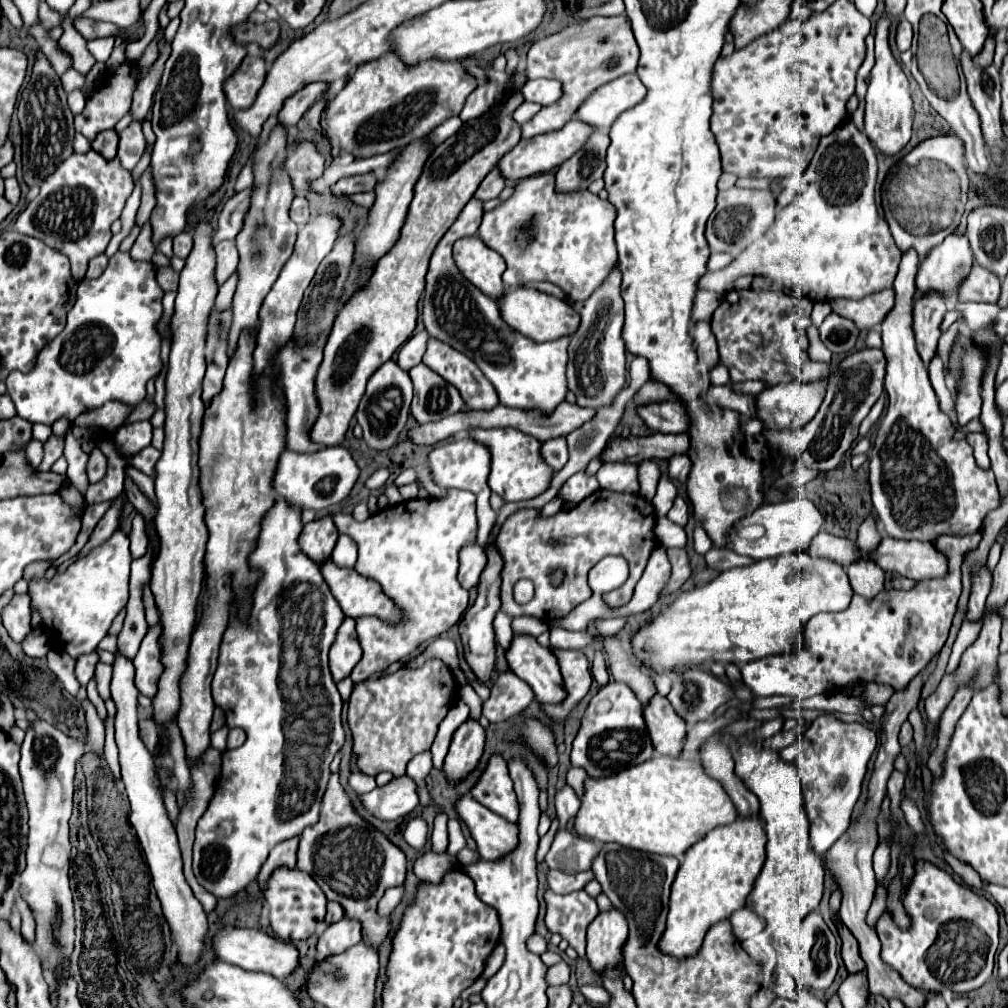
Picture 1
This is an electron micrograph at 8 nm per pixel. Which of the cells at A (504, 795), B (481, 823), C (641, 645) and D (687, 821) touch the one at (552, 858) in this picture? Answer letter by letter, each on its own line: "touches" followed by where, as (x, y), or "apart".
A: apart
B: apart
C: apart
D: touches (583, 836)

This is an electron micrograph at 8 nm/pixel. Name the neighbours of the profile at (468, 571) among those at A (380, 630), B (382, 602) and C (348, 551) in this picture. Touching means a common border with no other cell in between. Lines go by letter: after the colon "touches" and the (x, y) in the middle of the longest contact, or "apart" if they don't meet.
A: touches (459, 566)
B: apart
C: apart

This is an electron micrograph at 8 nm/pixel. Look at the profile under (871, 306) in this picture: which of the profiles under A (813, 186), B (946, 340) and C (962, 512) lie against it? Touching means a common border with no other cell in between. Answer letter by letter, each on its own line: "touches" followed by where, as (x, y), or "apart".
A: touches (860, 297)
B: apart
C: touches (890, 309)

